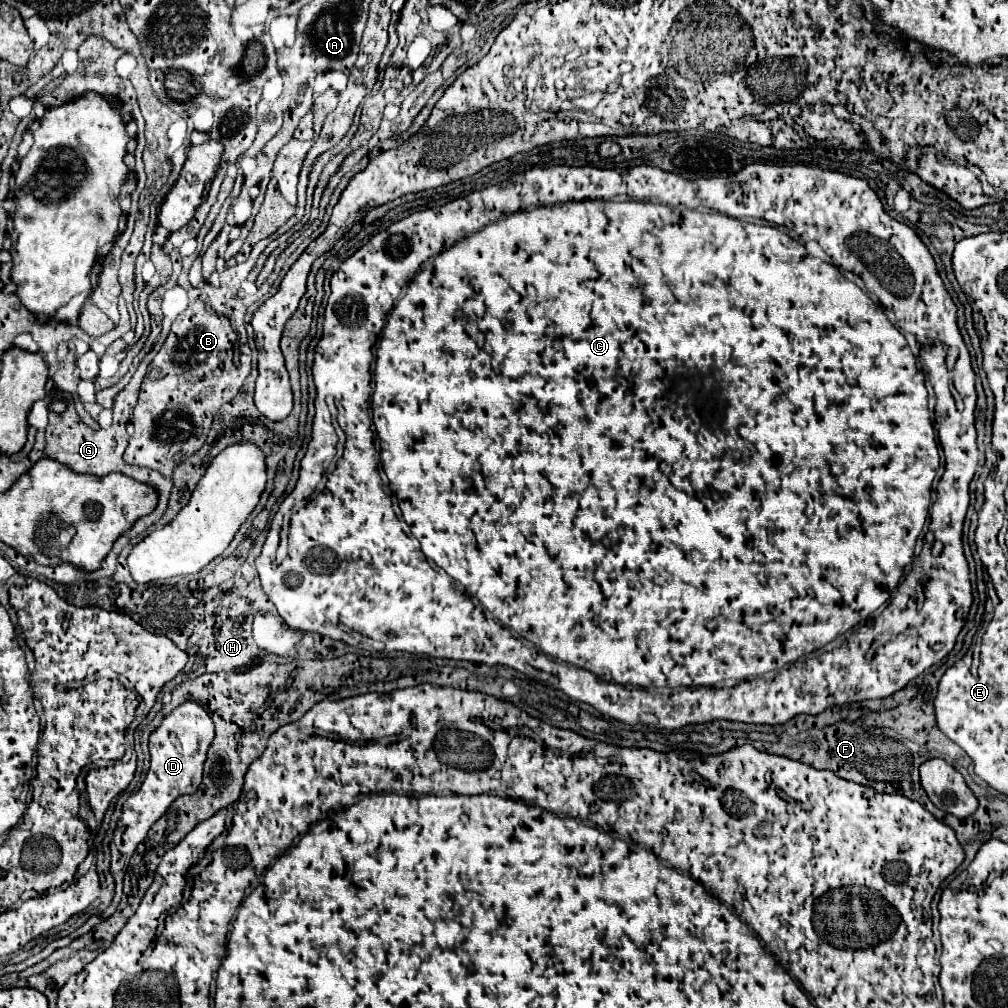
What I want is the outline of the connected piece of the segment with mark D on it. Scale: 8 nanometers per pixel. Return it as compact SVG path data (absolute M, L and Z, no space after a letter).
M185 702L179 708L175 708L161 726L151 734L149 738L149 752L151 752L151 768L141 784L141 788L127 798L123 804L123 814L117 824L117 832L113 834L113 840L109 844L111 850L111 874L115 878L115 896L111 906L103 912L105 916L111 916L123 896L123 876L127 872L129 860L135 854L135 848L147 838L149 828L169 810L169 806L183 794L195 794L201 776L203 776L203 764L207 760L207 750L213 744L215 738L215 726L207 712L195 704Z

